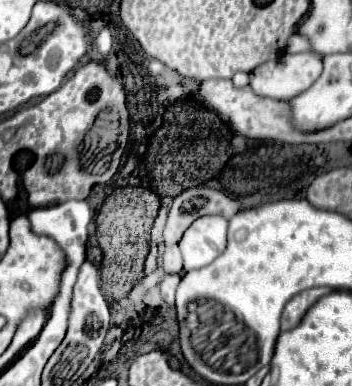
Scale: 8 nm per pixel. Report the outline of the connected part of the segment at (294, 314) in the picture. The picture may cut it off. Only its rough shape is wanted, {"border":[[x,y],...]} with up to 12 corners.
{"border":[[316,287],[290,299],[282,313],[282,329],[292,329],[304,313],[332,289]]}

